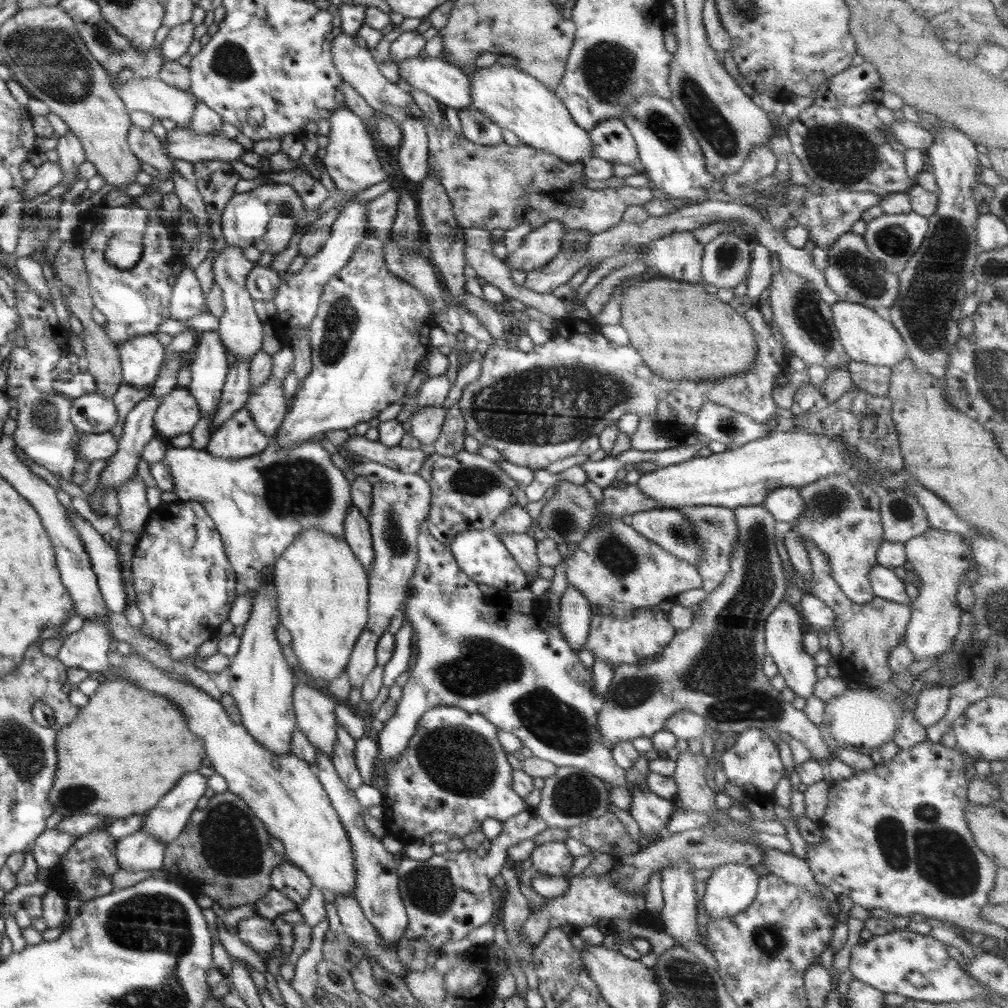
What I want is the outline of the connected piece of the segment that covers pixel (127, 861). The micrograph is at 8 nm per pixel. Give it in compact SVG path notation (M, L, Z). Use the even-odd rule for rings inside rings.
M137 831L117 841L117 861L128 871L159 869L163 866L167 845L148 832Z

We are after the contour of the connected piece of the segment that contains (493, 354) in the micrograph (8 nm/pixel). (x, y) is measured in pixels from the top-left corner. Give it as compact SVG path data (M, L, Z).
M751 306L744 314L743 314L750 322L750 326L752 326L752 330L754 330L755 337L755 346L757 347L757 357L752 363L752 367L750 369L746 369L744 373L738 373L736 375L728 375L728 377L722 377L722 379L716 379L714 381L693 381L693 380L682 380L682 382L676 380L670 380L664 377L659 377L657 374L654 374L653 370L650 370L644 362L642 362L642 358L638 356L638 352L632 348L631 345L616 345L612 342L609 342L604 338L603 333L594 326L592 323L571 316L566 316L561 318L561 321L564 321L568 331L572 334L571 338L561 338L560 336L551 339L546 344L542 344L542 346L534 347L534 350L531 352L522 352L518 348L500 348L496 345L493 348L489 348L486 354L483 355L481 364L481 374L474 380L466 385L460 393L460 398L458 401L458 408L460 408L460 412L462 412L462 416L464 416L465 420L465 432L473 436L479 443L484 442L484 444L488 444L488 446L492 446L492 448L496 448L496 450L500 451L508 462L519 464L525 467L530 467L532 470L544 469L551 462L556 462L556 460L560 460L562 458L566 458L568 456L572 456L574 454L579 453L579 445L582 441L585 441L586 438L590 438L590 436L598 436L606 426L610 426L610 424L614 424L617 422L619 418L622 418L624 414L628 414L630 412L639 416L639 418L649 417L653 419L654 427L656 421L656 408L658 408L658 402L661 400L667 402L668 406L674 410L674 419L671 422L667 422L666 432L659 431L660 434L664 434L673 440L678 440L678 442L682 442L686 436L688 436L689 432L695 430L695 422L697 421L698 410L702 408L702 404L706 404L706 402L714 402L714 404L718 404L718 406L726 406L728 408L732 408L732 410L736 410L736 412L742 412L742 414L746 414L756 420L756 422L766 422L766 420L770 420L774 414L776 414L777 404L774 402L773 394L774 390L778 387L776 384L776 378L780 376L787 369L788 355L782 350L782 346L780 346L779 342L774 338L774 334L772 334L770 330L770 326L766 324L764 317L762 317L762 313L760 313L759 308L756 306Z

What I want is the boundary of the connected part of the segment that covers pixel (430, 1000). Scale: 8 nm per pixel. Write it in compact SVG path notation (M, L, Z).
M432 966L424 971L410 972L405 976L405 983L416 1000L426 1005L440 1005L446 993L443 976L445 974L439 974Z

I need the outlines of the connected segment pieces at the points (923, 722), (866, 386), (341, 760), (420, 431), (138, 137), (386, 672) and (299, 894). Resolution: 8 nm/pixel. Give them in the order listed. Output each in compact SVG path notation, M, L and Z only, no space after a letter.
M937 687L936 689L924 688L919 693L916 702L911 706L911 710L920 726L927 730L945 718L951 691L950 687Z
M850 361L846 366L854 386L876 396L889 391L891 367Z
M338 725L331 760L344 786L354 791L363 785L355 758L356 744L357 741L350 736L348 730L344 726Z
M442 404L416 408L408 420L407 427L423 447L429 447L440 434L445 416Z
M132 125L126 137L128 137L130 151L136 155L136 158L156 168L165 178L170 176L170 172L175 168L174 164L161 150L161 142L150 129Z
M406 614L402 615L402 626L394 634L396 637L396 650L392 654L392 658L383 666L383 686L392 687L395 680L404 671L408 671L408 664L411 657L411 642L414 632L410 620L406 618Z
M284 860L274 867L270 875L270 882L271 888L279 890L286 898L289 898L298 906L306 901L310 889L313 887L306 872L288 860Z

